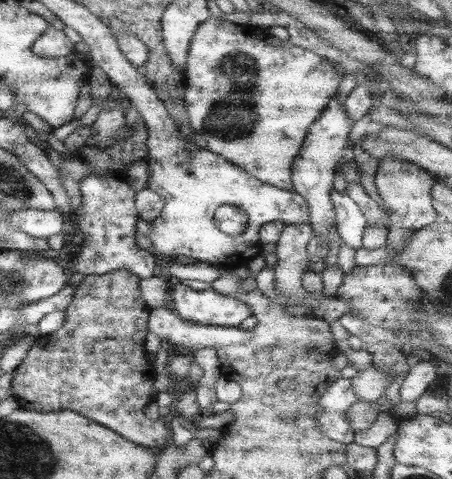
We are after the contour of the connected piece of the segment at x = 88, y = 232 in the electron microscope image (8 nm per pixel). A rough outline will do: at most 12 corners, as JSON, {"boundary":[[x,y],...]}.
{"boundary":[[123,176],[80,178],[70,219],[82,235],[74,272],[127,269],[161,261],[138,248],[135,191]]}

